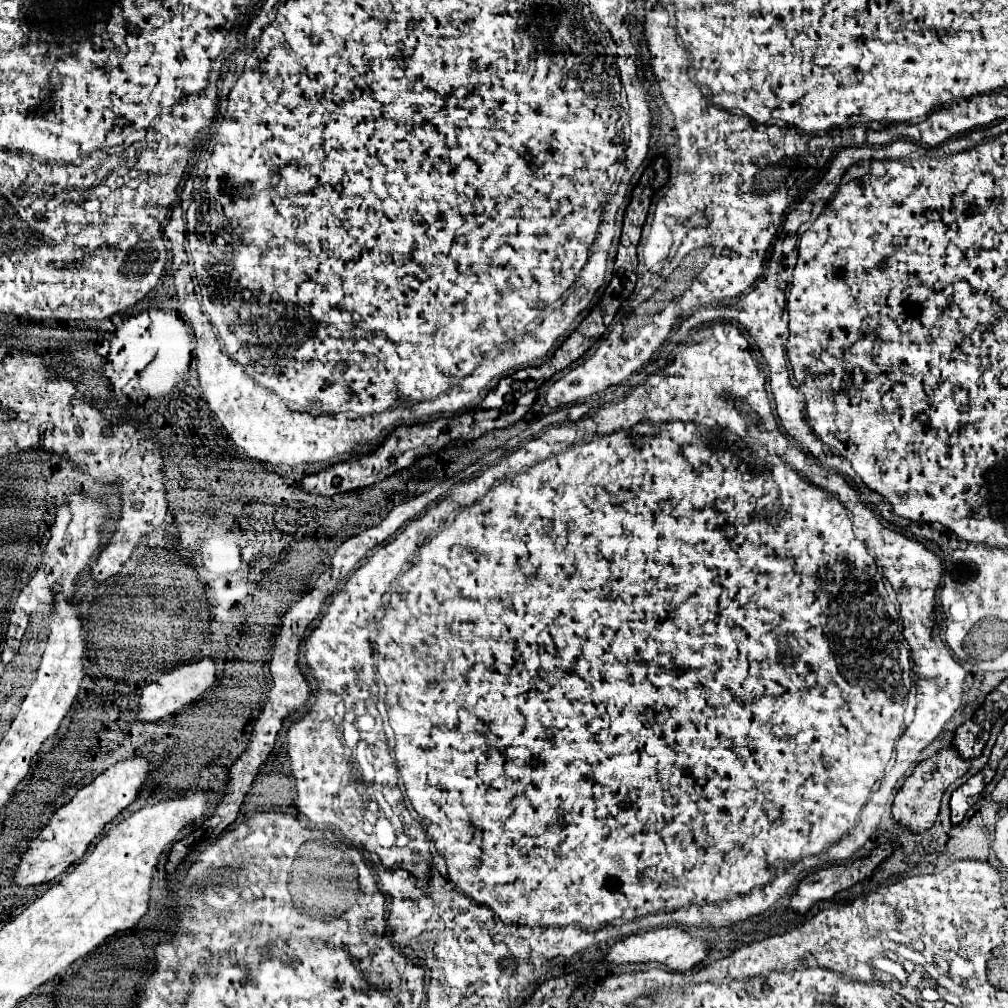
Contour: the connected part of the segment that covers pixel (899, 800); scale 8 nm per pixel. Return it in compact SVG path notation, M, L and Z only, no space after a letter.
M953 744L945 746L943 750L939 750L931 758L919 762L917 768L913 770L913 774L905 780L899 794L895 796L895 802L893 802L895 820L905 824L911 832L929 830L939 814L939 804L941 804L945 790L949 788L949 784L953 784L957 778L961 778L969 768L971 768L971 760L961 758L961 754L957 752L957 748Z

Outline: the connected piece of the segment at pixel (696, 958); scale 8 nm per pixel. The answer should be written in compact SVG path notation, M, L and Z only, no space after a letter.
M659 928L649 930L643 934L633 934L623 940L617 940L613 948L605 954L605 964L647 964L647 962L659 962L667 966L673 972L685 972L691 970L695 964L699 964L707 956L707 942L701 938L693 938L681 928Z

